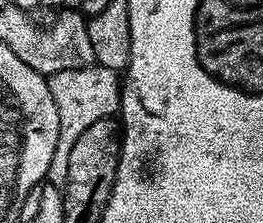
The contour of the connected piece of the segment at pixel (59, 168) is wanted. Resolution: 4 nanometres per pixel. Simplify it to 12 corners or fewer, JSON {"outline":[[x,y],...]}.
{"outline":[[100,65],[49,75],[60,136],[45,181],[65,187],[72,144],[122,104]]}

